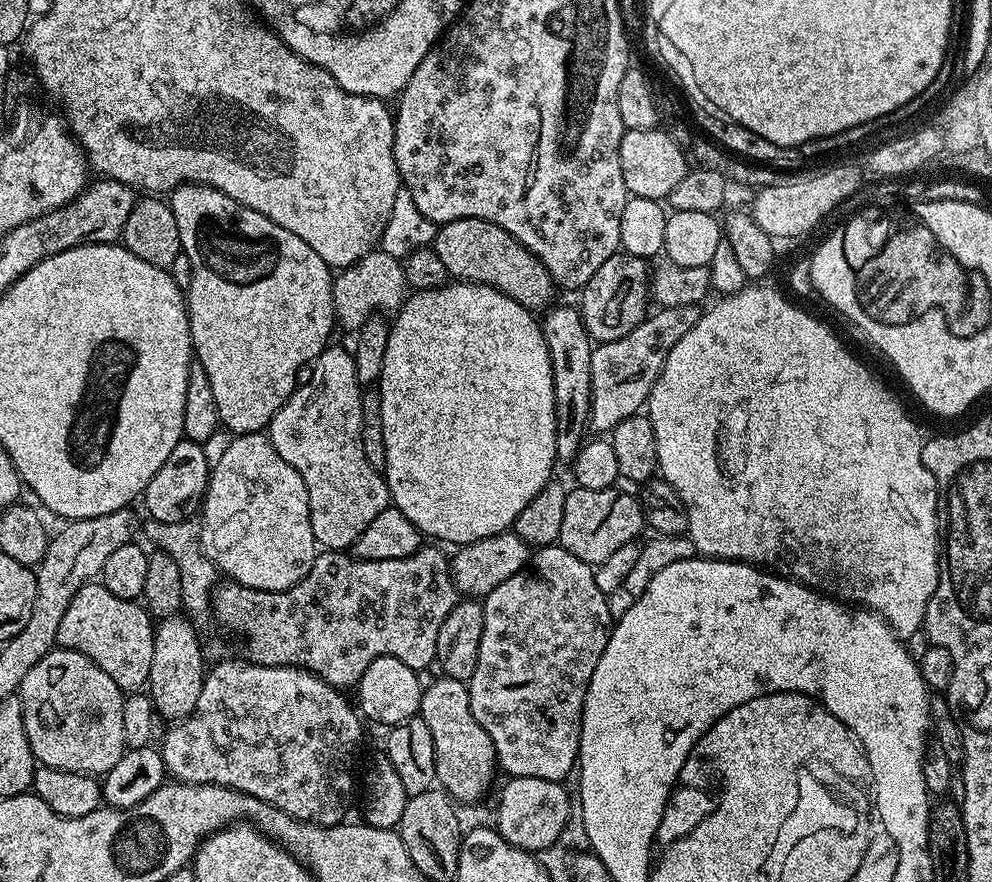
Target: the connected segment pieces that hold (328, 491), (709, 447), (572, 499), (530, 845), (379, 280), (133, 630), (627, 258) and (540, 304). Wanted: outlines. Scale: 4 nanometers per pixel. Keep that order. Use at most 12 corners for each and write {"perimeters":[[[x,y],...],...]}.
{"perimeters":[[[325,348],[266,435],[302,474],[324,550],[389,507],[362,386]],[[745,286],[648,396],[687,537],[924,627],[896,396]],[[573,487],[559,547],[593,566],[633,543],[640,501]],[[513,776],[494,814],[497,832],[536,854],[572,815],[557,780]],[[381,250],[339,269],[336,320],[355,330],[392,314],[409,291],[404,265]],[[82,585],[56,643],[136,694],[155,637],[143,603]],[[606,258],[579,293],[593,341],[622,338],[649,315],[650,264]],[[455,219],[432,247],[457,281],[533,314],[553,303],[546,266],[485,219]]]}

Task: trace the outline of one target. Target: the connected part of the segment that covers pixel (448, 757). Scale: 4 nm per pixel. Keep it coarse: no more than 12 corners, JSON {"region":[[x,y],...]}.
{"region":[[463,680],[420,694],[439,787],[461,805],[498,776]]}

